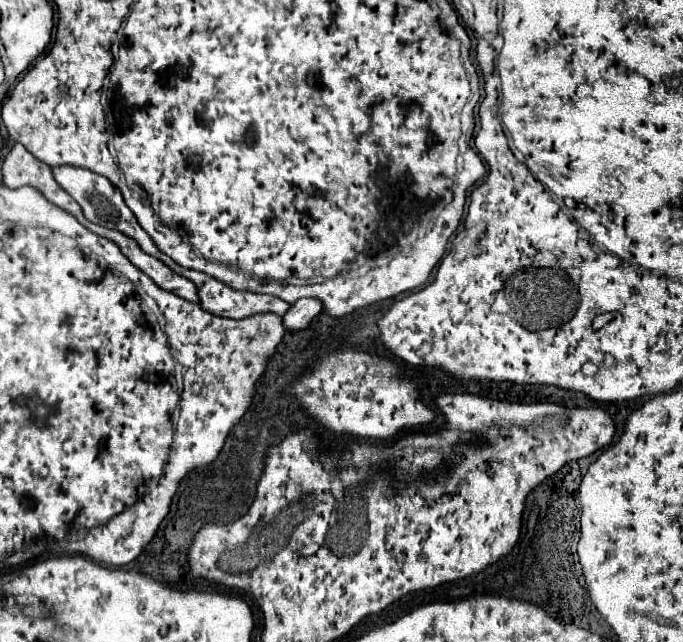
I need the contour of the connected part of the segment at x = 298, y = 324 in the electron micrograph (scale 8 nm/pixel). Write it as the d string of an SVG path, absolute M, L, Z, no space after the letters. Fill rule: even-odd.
M301 298L297 300L289 310L287 316L283 316L283 326L289 332L295 330L303 330L309 326L309 322L323 310L323 304L319 304L319 300L311 300L311 298Z

